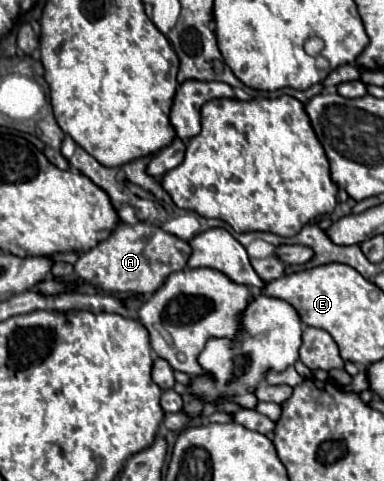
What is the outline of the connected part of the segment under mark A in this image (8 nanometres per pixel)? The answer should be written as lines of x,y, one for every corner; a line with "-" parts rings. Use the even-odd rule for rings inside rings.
138,221
136,225
120,223
108,239
100,241
94,249
78,257
74,271
80,275
80,279
100,287
106,293
152,295
172,273
186,269
190,253
192,249
186,241
170,235
160,225
144,221

